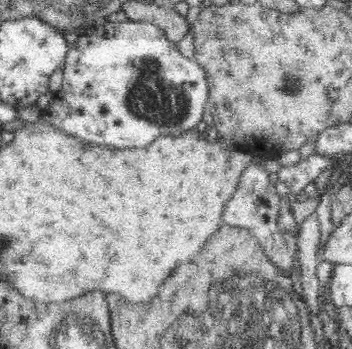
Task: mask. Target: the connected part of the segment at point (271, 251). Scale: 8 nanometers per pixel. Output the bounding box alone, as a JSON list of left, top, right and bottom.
[221,164,293,278]

